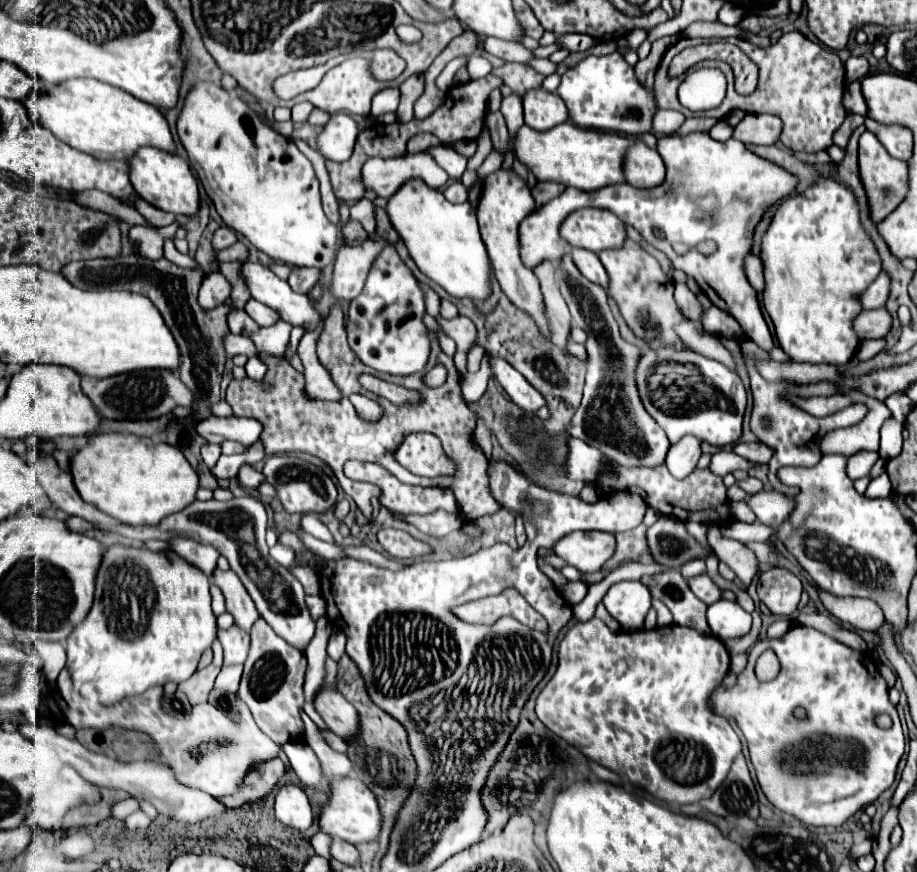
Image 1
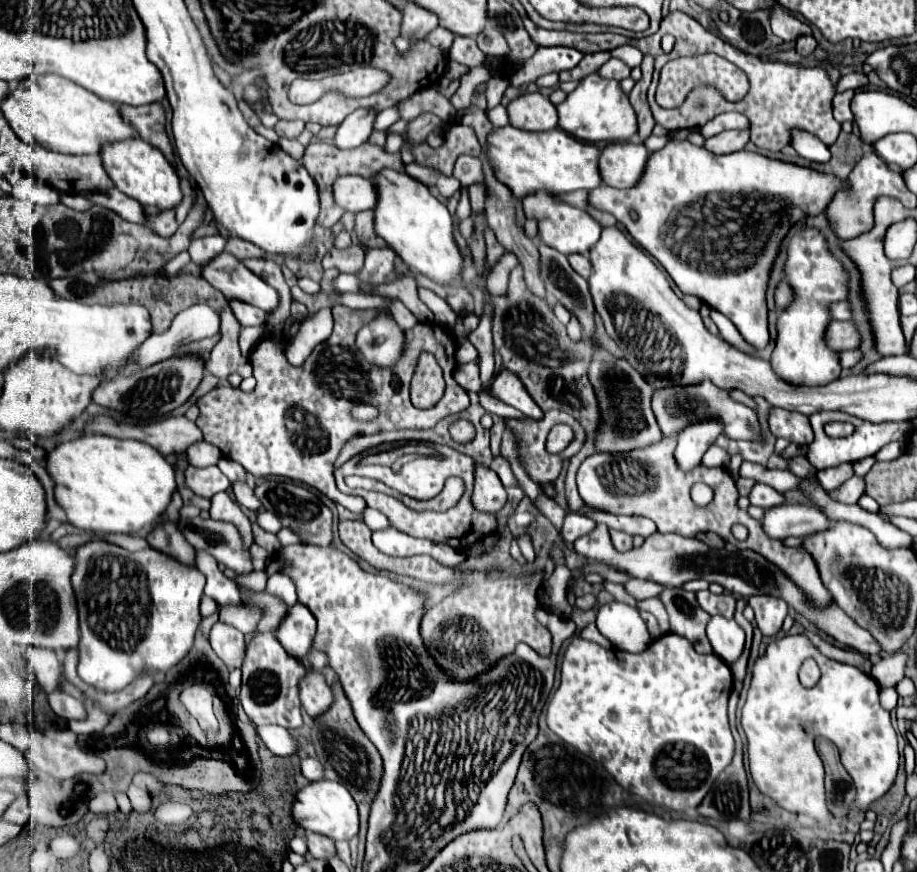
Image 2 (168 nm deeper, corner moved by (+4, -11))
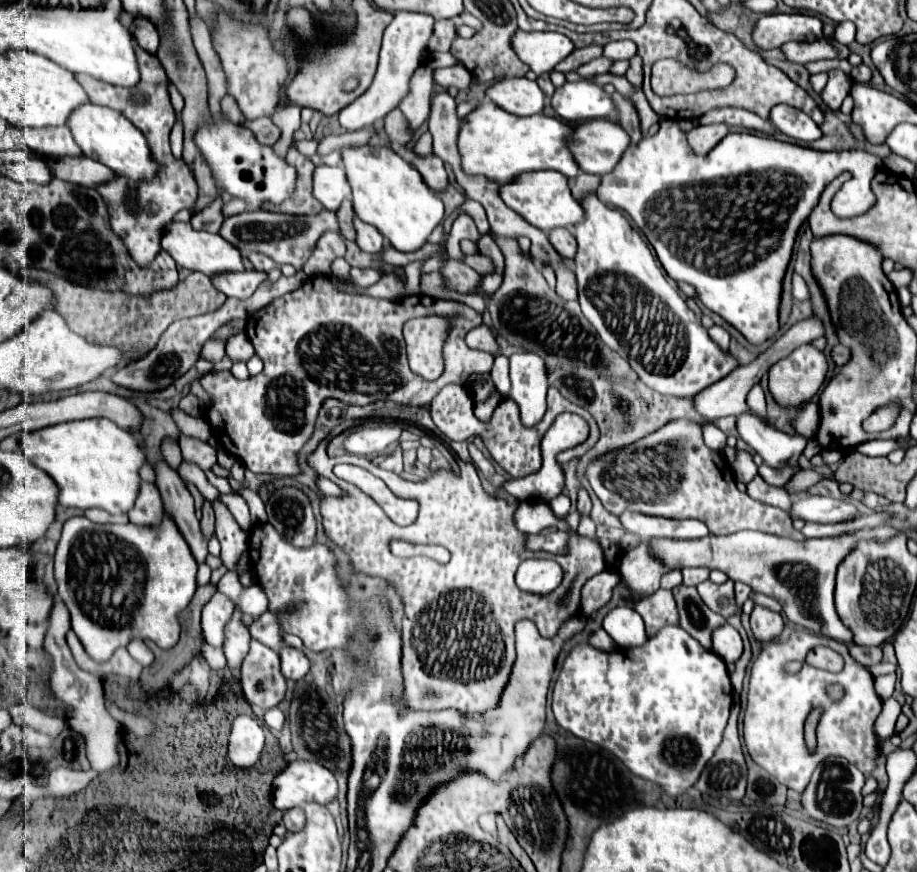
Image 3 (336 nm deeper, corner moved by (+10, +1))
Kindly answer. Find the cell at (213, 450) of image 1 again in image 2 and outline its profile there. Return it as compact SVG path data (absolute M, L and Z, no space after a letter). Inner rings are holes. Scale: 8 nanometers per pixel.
M206 441L194 443L186 453L188 453L188 461L192 467L210 467L210 465L216 465L222 457L220 449L206 443Z

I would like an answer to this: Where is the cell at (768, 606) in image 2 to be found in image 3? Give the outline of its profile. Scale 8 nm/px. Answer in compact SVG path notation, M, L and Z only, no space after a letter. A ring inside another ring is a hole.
M756 605L750 615L750 627L758 641L770 643L782 635L784 619L780 617L780 613L772 613L772 611Z

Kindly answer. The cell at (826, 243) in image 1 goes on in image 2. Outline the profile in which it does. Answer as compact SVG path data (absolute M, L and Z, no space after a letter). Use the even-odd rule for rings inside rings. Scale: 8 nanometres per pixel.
M798 225L792 231L792 237L788 239L788 247L786 247L786 263L784 263L784 273L786 273L786 281L792 287L794 293L794 301L786 307L784 315L780 315L776 319L776 347L772 351L772 369L776 371L776 375L788 383L800 383L800 385L826 385L832 379L840 377L840 355L838 351L832 351L826 345L826 329L830 325L830 305L836 301L846 301L848 299L848 271L844 269L844 265L830 253L830 247L822 235L820 229L816 227L806 227L806 225Z

